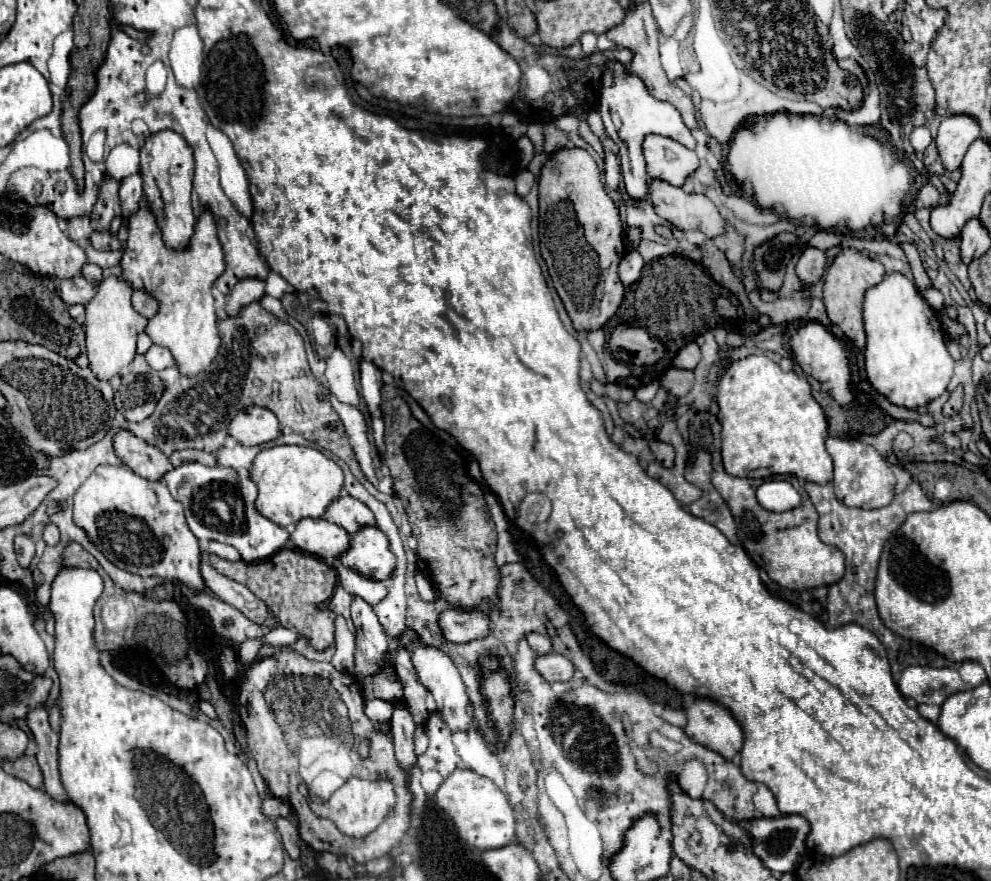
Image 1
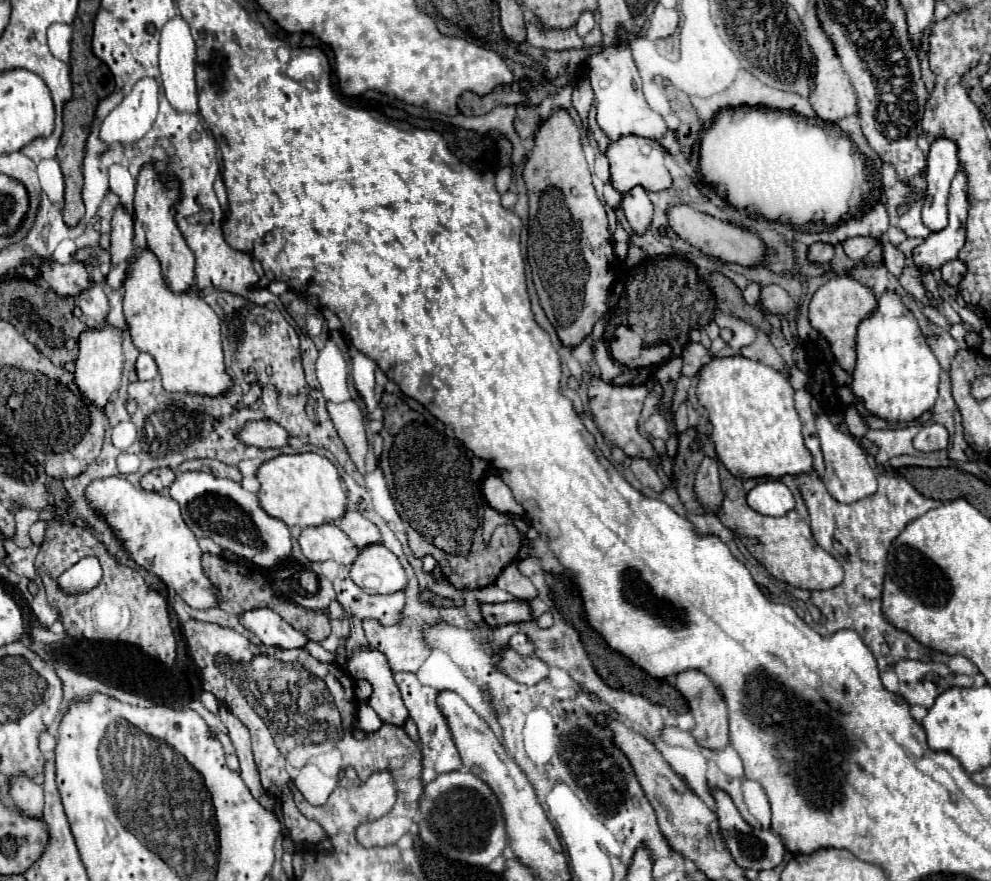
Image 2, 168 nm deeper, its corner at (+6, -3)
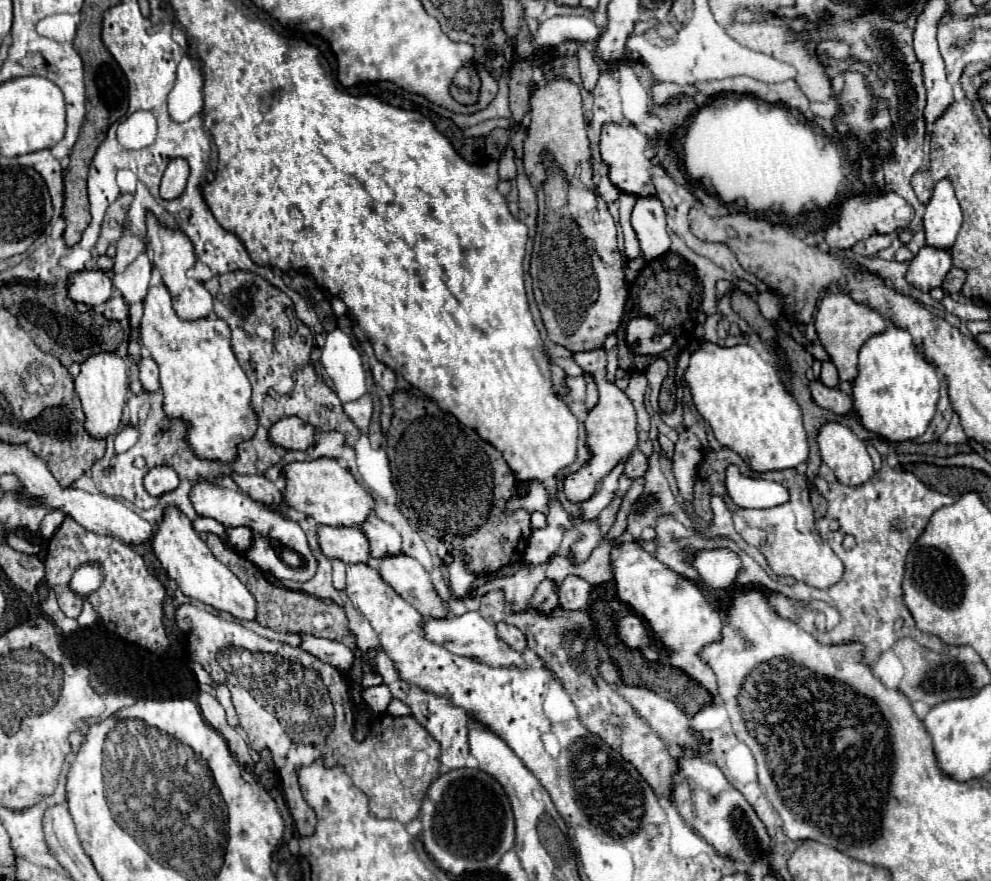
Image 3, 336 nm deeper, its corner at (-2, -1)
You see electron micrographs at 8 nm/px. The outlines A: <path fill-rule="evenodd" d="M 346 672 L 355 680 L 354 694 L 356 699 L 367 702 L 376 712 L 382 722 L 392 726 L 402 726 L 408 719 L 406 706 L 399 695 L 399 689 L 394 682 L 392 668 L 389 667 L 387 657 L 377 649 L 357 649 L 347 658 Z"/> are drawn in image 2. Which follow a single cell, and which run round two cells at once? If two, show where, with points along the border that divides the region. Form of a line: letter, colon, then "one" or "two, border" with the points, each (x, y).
A: two, border (355, 680), (363, 678), (370, 684), (372, 692), (367, 701)

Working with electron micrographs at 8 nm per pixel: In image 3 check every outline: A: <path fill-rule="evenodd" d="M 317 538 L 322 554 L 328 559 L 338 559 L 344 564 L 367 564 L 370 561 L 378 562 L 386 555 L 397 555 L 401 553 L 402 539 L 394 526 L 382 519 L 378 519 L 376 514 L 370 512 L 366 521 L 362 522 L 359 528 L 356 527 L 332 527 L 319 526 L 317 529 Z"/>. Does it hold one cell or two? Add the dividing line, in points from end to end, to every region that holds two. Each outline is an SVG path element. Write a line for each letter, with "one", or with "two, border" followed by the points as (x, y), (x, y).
A: two, border (359, 528), (368, 541), (369, 556), (372, 560)

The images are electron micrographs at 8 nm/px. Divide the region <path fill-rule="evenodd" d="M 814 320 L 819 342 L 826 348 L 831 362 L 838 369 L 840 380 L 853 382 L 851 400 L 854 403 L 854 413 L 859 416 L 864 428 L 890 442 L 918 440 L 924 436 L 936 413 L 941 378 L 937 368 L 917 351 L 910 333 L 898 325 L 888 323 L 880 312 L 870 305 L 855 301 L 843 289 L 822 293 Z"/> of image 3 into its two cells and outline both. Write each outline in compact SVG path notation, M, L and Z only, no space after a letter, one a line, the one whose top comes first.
M843 289L837 292L824 291L822 293L814 320L819 342L826 348L831 362L838 369L840 380L844 382L853 382L856 379L859 351L864 342L872 335L882 333L888 324L885 316L880 312L872 309L870 305L855 301Z
M888 323L882 333L868 338L859 351L857 373L853 381L851 400L854 403L854 413L859 416L865 429L876 432L890 442L918 440L924 436L936 413L936 405L940 399L941 378L937 368L917 351L908 331Z

